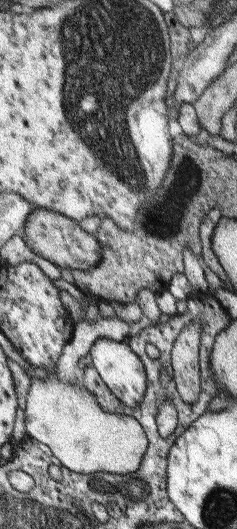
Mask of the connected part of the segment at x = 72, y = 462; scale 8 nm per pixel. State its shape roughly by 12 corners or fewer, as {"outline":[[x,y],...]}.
{"outline":[[30,378],[24,429],[74,473],[130,475],[147,436],[76,381]]}

